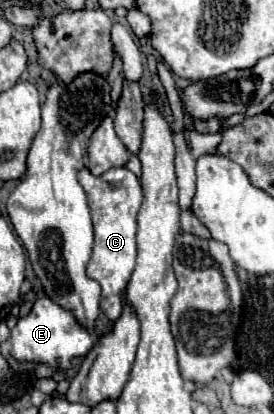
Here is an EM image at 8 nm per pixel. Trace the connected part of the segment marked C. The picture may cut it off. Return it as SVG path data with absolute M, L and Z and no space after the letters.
M82 168L78 174L94 222L94 252L88 262L88 276L102 286L100 312L114 322L120 318L124 308L122 290L128 284L134 264L136 264L136 214L144 200L142 184L134 172L128 168L112 168L100 176L92 176L88 168Z

